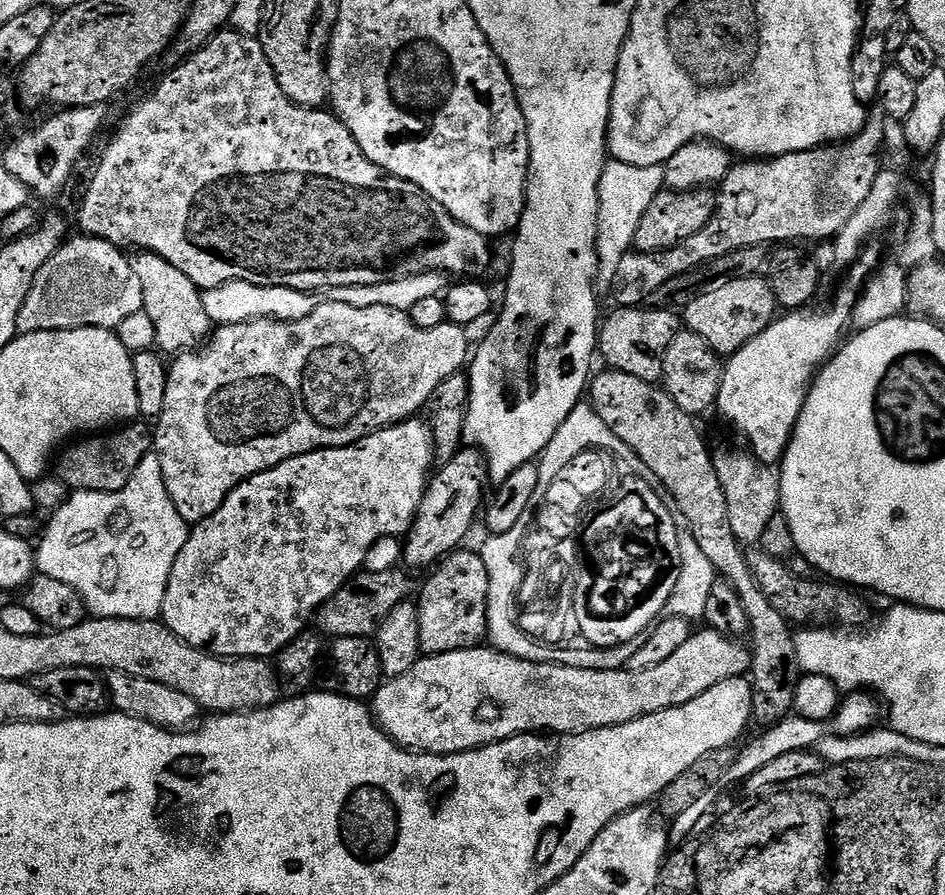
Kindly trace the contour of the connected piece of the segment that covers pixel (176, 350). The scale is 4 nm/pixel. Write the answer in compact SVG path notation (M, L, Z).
M140 254L140 257L132 260L132 269L134 274L138 274L138 282L142 282L143 312L150 314L156 335L155 347L161 353L183 354L209 339L208 312L200 297L203 296L201 289L190 282L190 278L186 278L186 274L178 270L178 266L170 266L170 262L166 262L161 256Z

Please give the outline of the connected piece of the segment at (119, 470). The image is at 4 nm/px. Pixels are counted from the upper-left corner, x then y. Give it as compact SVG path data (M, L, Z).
M144 422L121 427L111 434L96 434L91 438L81 439L77 448L65 447L55 461L54 472L56 468L61 482L72 492L120 492L122 486L130 482L134 470L138 468L138 462L142 462L146 453L154 448L154 436L149 425L147 428L140 423Z

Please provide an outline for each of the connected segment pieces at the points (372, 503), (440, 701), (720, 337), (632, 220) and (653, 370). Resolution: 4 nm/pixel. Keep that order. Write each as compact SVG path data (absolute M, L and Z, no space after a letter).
M409 418L399 424L391 424L389 428L379 428L370 432L356 444L345 448L323 448L310 454L302 454L282 462L265 472L259 472L244 480L231 492L205 520L200 521L189 531L186 546L178 554L174 566L170 570L170 582L166 586L162 622L178 638L182 638L190 646L203 648L214 656L235 658L238 656L254 656L272 658L283 651L284 647L295 637L305 631L306 624L300 615L308 616L315 613L342 587L364 567L367 552L384 536L403 537L416 521L416 511L428 488L430 473L434 468L434 445L432 429L423 419Z
M711 630L703 631L693 631L689 635L688 640L682 642L682 646L678 646L678 650L674 650L674 654L670 654L670 658L666 658L666 662L658 662L658 666L650 666L642 670L634 670L627 666L615 668L614 670L582 670L574 666L543 664L542 662L534 662L533 660L523 660L505 652L498 652L491 646L463 648L462 650L454 650L453 652L443 652L437 656L424 654L417 660L414 667L406 670L406 674L385 679L381 683L376 695L371 697L370 708L374 713L376 723L396 741L399 747L405 750L411 750L417 754L427 754L430 756L449 756L455 752L470 752L473 748L482 748L486 744L496 744L500 740L509 740L511 736L544 733L571 734L574 732L589 732L590 730L598 730L599 728L618 726L626 722L634 722L638 718L649 716L655 712L661 712L667 708L682 706L686 702L690 702L694 698L706 694L706 690L710 690L710 686L718 686L718 682L726 682L735 676L744 676L751 669L752 654L745 645L744 648L740 645L743 643L737 642L731 636L723 636L721 632L713 632Z
M763 276L754 278L738 278L734 282L726 282L726 286L719 290L710 290L710 294L702 294L694 298L689 304L683 305L682 320L687 331L698 334L702 339L716 351L721 358L733 356L746 342L750 342L758 334L762 334L777 319L778 305L774 298L774 290L771 283Z
M609 159L604 165L600 179L600 209L598 210L598 238L596 253L600 259L599 279L605 285L612 285L618 262L633 251L634 241L638 234L638 222L646 214L646 206L654 202L659 192L665 191L664 165L630 166L621 160Z
M641 306L639 308L617 307L616 312L612 312L608 317L603 317L598 328L598 356L604 359L609 369L622 374L634 374L634 378L642 378L651 384L657 383L664 374L664 359L666 350L670 350L670 342L682 330L682 320L675 311L667 308L653 308L651 306Z

